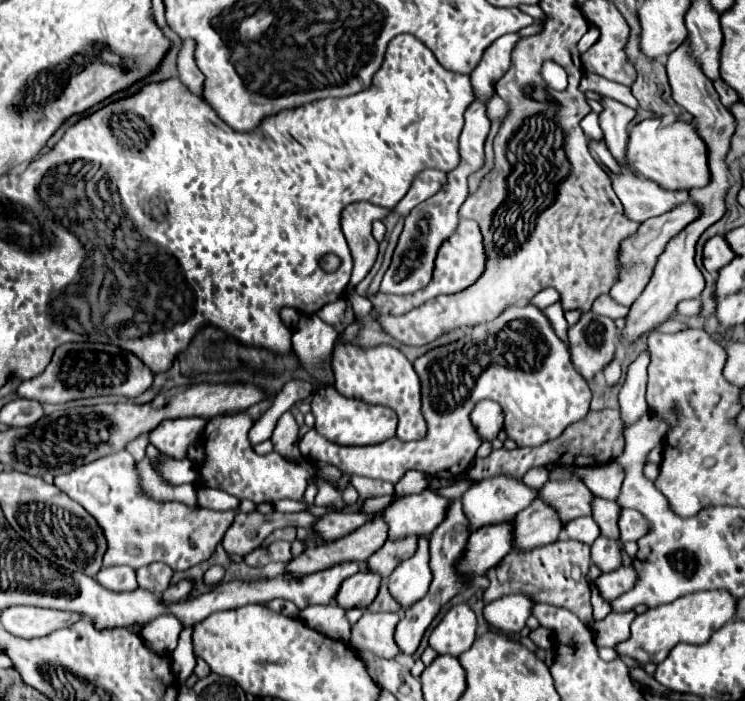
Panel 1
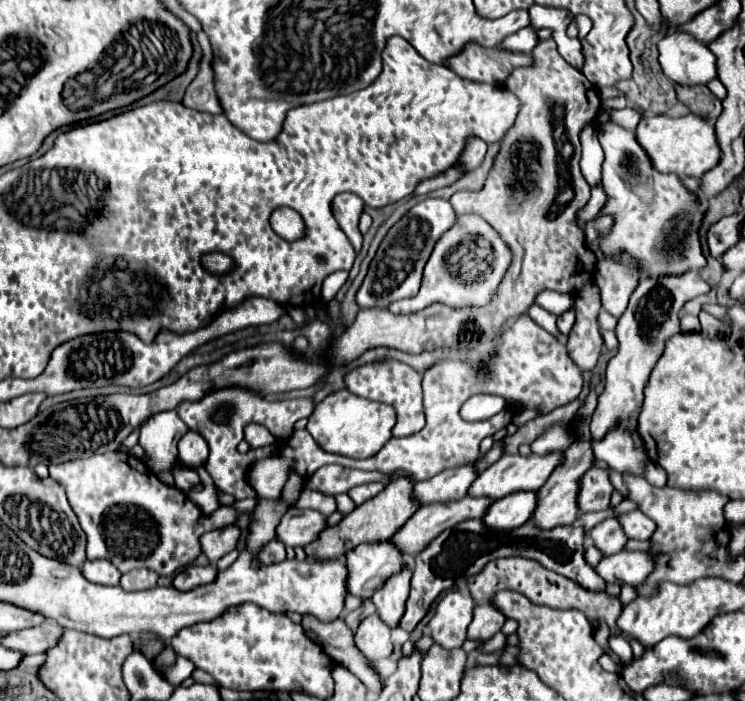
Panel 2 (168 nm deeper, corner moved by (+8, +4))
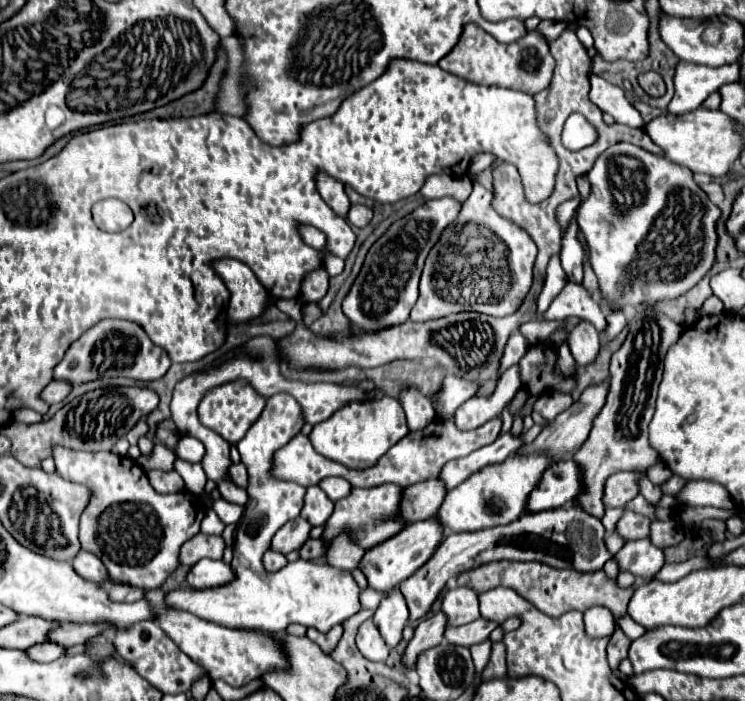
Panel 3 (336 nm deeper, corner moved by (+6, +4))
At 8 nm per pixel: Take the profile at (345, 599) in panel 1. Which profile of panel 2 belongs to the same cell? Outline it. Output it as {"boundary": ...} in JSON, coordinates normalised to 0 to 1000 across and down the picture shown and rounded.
{"boundary":[[[525,773],[485,776],[466,787],[468,847],[498,853],[525,822],[546,807],[541,787]]]}

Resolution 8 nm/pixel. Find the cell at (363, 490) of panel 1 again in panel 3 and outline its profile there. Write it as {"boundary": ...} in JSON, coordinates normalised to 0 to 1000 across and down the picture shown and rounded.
{"boundary":[[[511,690],[511,693],[503,693],[503,696],[474,696],[466,710],[458,710],[458,713],[450,716],[450,730],[444,733],[444,742],[439,742],[439,748],[436,748],[434,767],[439,773],[444,773],[444,767],[450,762],[455,762],[460,753],[468,753],[474,767],[479,767],[485,773],[485,779],[493,785],[493,782],[501,782],[509,773],[530,765],[541,753],[541,748],[536,748],[536,745],[509,745],[509,742],[528,736],[533,730],[536,713],[538,713],[538,699],[541,696],[536,696],[533,690]]]}

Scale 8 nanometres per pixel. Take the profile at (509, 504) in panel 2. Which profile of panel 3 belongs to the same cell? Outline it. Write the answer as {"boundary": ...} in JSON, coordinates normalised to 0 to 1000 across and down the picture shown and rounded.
{"boundary":[[[769,656],[742,662],[707,713],[705,730],[726,730],[766,719],[780,705],[780,673]]]}

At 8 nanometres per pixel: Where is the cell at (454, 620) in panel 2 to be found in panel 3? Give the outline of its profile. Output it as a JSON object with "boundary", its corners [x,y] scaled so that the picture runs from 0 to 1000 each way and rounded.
{"boundary":[[[624,836],[600,842],[600,847],[595,850],[592,870],[600,879],[600,896],[630,890],[646,879],[640,845],[635,845],[632,839],[624,839]]]}

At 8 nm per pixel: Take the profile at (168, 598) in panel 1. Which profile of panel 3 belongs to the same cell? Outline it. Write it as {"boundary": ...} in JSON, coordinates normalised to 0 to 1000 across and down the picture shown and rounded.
{"boundary":[[[267,799],[251,819],[251,833],[256,839],[289,839],[313,827],[313,813],[297,799]]]}

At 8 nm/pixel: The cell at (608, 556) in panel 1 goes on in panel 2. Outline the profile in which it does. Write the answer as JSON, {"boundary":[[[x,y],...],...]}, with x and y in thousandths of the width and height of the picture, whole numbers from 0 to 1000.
{"boundary":[[[815,739],[809,742],[807,748],[801,748],[799,753],[791,756],[791,765],[796,767],[799,779],[809,787],[809,793],[817,793],[817,790],[828,790],[839,782],[842,776],[842,765],[831,748],[828,739]]]}

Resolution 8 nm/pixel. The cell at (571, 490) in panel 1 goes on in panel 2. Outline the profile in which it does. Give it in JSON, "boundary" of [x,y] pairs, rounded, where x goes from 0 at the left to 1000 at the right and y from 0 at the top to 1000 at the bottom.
{"boundary":[[[793,668],[780,685],[780,730],[804,730],[817,725],[817,713],[823,705],[823,690],[817,685],[817,673],[809,668]]]}

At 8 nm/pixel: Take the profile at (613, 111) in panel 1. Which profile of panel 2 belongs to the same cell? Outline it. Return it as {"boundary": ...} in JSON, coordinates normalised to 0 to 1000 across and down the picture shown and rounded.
{"boundary":[[[815,174],[804,185],[804,203],[812,217],[807,265],[815,288],[801,308],[817,305],[823,322],[817,334],[804,334],[799,371],[807,374],[839,359],[858,379],[858,397],[911,394],[925,385],[941,385],[949,377],[938,342],[946,294],[914,262],[911,251],[887,248],[877,240],[871,223],[852,200],[852,188]]]}

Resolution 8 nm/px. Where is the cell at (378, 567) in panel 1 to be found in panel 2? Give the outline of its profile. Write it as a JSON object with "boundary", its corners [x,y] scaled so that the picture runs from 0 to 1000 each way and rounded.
{"boundary":[[[627,705],[627,708],[619,710],[619,713],[570,719],[570,722],[565,722],[565,725],[554,733],[554,739],[549,739],[546,748],[528,765],[528,776],[533,776],[533,782],[538,782],[541,790],[560,790],[560,787],[565,787],[581,767],[587,767],[595,756],[608,753],[608,750],[613,750],[613,748],[621,745],[621,742],[651,736],[654,725],[656,725],[662,716],[664,716],[664,713],[662,713],[662,710],[654,710],[654,708],[635,710],[635,708]]]}

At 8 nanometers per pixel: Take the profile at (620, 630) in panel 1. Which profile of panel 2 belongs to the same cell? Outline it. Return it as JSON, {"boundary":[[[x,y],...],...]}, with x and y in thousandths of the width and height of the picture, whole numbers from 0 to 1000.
{"boundary":[[[839,904],[820,910],[820,913],[817,913],[817,922],[820,922],[820,927],[831,936],[834,947],[842,947],[842,944],[847,944],[847,942],[850,942],[850,930],[847,930],[847,922],[844,922],[844,916],[842,916],[842,907],[839,907]]]}

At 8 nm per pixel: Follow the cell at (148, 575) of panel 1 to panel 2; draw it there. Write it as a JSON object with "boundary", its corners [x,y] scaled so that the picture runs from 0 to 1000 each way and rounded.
{"boundary":[[[179,813],[179,816],[170,816],[162,822],[162,839],[165,842],[200,842],[200,839],[208,839],[211,833],[211,819],[203,816],[203,813]]]}

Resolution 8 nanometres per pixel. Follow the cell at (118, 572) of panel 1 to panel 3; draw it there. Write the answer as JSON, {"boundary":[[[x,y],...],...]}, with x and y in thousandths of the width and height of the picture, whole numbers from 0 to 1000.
{"boundary":[[[109,785],[109,787],[101,793],[101,799],[98,799],[98,810],[101,810],[101,816],[103,816],[106,822],[111,822],[114,827],[128,830],[128,833],[133,833],[133,836],[144,833],[144,827],[146,827],[146,819],[144,819],[144,813],[141,813],[141,805],[138,805],[128,790],[122,790],[122,787]]]}

